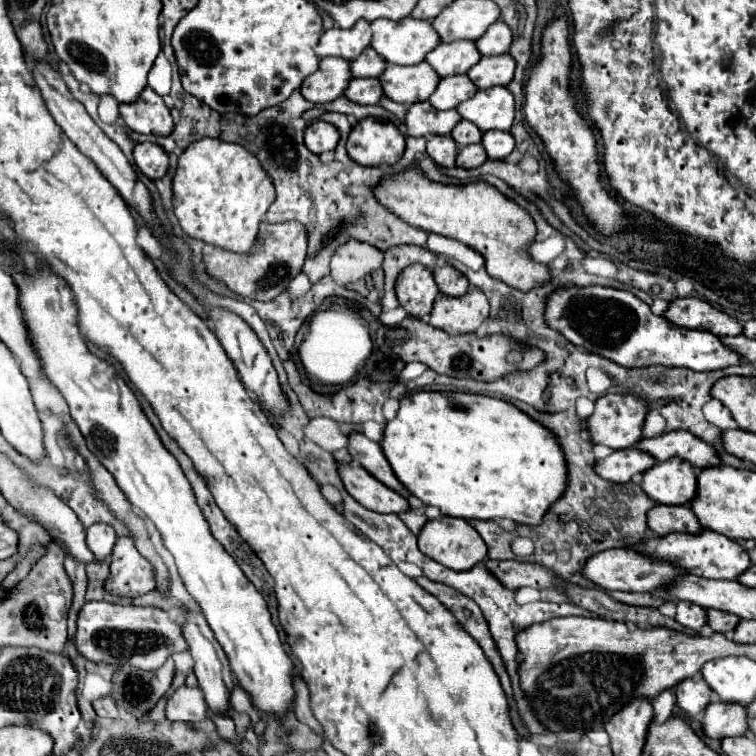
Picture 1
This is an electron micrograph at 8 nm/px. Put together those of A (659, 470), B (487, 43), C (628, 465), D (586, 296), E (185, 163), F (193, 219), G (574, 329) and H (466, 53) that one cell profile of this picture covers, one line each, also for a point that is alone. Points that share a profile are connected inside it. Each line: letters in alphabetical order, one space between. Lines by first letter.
A
B
C
D G
E F
H

